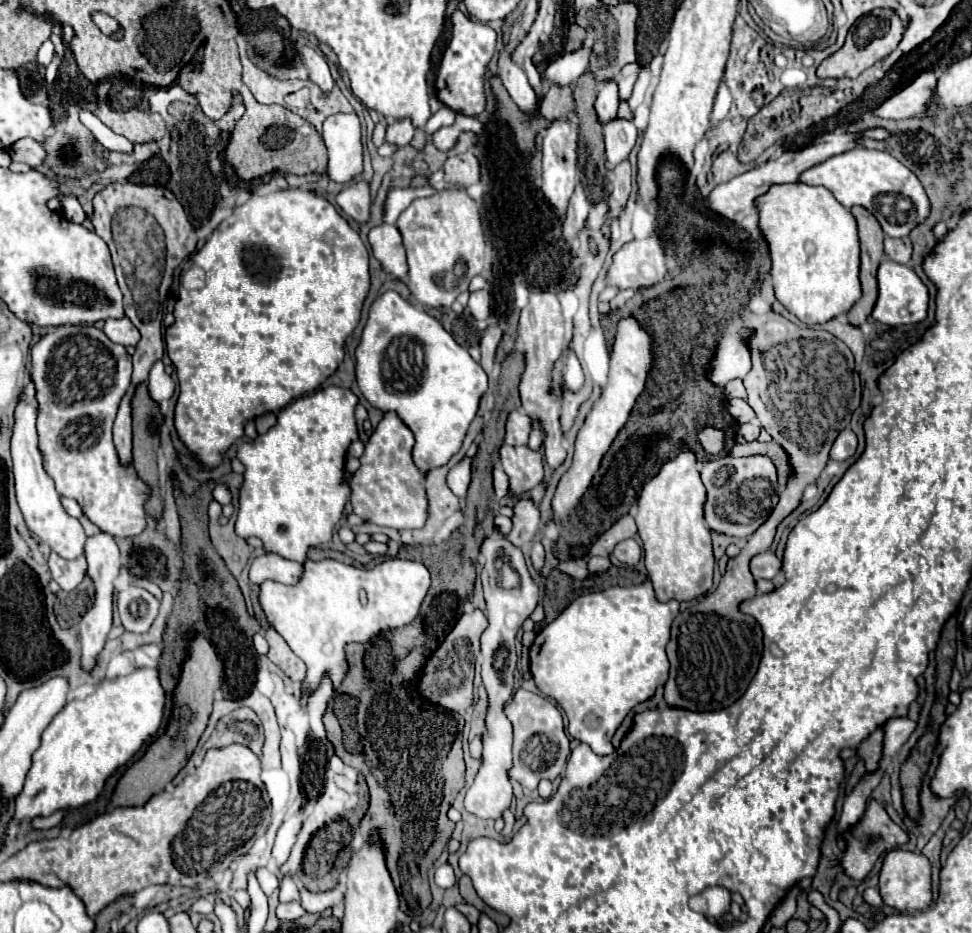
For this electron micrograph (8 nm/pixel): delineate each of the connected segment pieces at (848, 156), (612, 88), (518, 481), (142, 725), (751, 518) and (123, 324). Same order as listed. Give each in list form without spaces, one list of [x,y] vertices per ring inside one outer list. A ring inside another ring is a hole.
[[[864,147],[854,149],[854,151],[846,151],[842,155],[830,157],[824,163],[804,171],[800,181],[806,183],[806,185],[826,187],[828,191],[832,191],[832,195],[846,209],[852,209],[854,205],[868,209],[878,219],[884,233],[890,235],[890,237],[906,237],[916,225],[924,223],[926,217],[930,215],[930,199],[928,199],[922,183],[918,181],[918,177],[906,165],[902,165],[896,157],[892,157],[886,151],[870,151],[870,149],[864,149]],[[880,195],[904,195],[914,203],[914,211],[910,211],[906,215],[904,223],[898,221],[898,219],[892,219],[892,215],[888,211],[886,213],[882,211],[882,203],[878,203]]]
[[[616,81],[600,83],[598,85],[598,97],[596,97],[596,115],[598,115],[598,121],[602,125],[606,125],[608,121],[616,119],[618,105],[620,105],[620,101],[618,101]]]
[[[502,445],[500,461],[502,461],[504,471],[508,473],[510,495],[514,499],[518,499],[526,491],[530,491],[544,477],[542,453],[540,451],[532,451],[526,445],[522,445],[522,447]]]
[[[156,667],[102,681],[94,695],[66,703],[42,733],[42,745],[32,757],[24,789],[14,801],[16,819],[34,819],[94,801],[106,779],[154,739],[164,719],[164,707],[166,691],[160,685]]]
[[[722,457],[702,465],[702,481],[708,491],[708,503],[704,507],[708,527],[722,535],[748,537],[752,535],[772,513],[776,499],[776,467],[768,457]]]
[[[128,317],[108,319],[106,325],[104,325],[104,333],[108,335],[108,339],[112,343],[120,343],[124,347],[136,345],[140,341],[140,333],[138,333],[138,329],[132,325],[132,321]]]

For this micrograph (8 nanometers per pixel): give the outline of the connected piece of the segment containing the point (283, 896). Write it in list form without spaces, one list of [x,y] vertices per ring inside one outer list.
[[[286,875],[280,883],[280,901],[286,903],[286,901],[294,901],[298,899],[298,885],[294,881],[294,875]]]

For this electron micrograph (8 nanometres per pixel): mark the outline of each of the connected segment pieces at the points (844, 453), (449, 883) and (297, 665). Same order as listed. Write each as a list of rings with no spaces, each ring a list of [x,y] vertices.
[[[844,429],[844,431],[838,435],[836,443],[832,445],[830,457],[832,457],[834,461],[846,461],[846,459],[850,459],[850,457],[856,453],[856,447],[858,447],[856,435],[854,435],[850,429]]]
[[[444,863],[438,871],[436,871],[436,885],[442,887],[442,889],[448,889],[448,887],[454,887],[456,883],[456,877],[454,877],[454,871],[448,863]]]
[[[272,627],[266,631],[266,639],[270,643],[268,659],[272,663],[276,663],[282,671],[306,671],[304,661],[288,647],[288,643]]]

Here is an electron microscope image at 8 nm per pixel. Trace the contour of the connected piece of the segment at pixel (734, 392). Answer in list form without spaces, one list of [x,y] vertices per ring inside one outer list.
[[[734,379],[732,383],[728,383],[724,387],[724,393],[726,393],[728,399],[734,399],[734,397],[746,399],[746,391],[744,391],[744,385],[742,385],[742,379]]]

